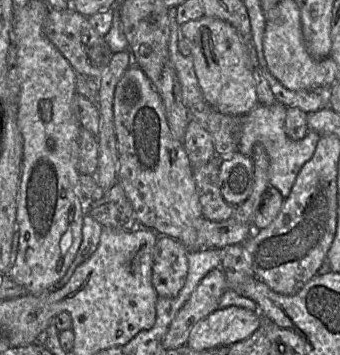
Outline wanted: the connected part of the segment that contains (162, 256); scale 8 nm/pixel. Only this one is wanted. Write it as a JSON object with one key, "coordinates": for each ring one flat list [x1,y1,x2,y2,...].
{"coordinates":[[159,236,152,254,152,285,159,297,175,298,183,288,188,249,178,240]]}

